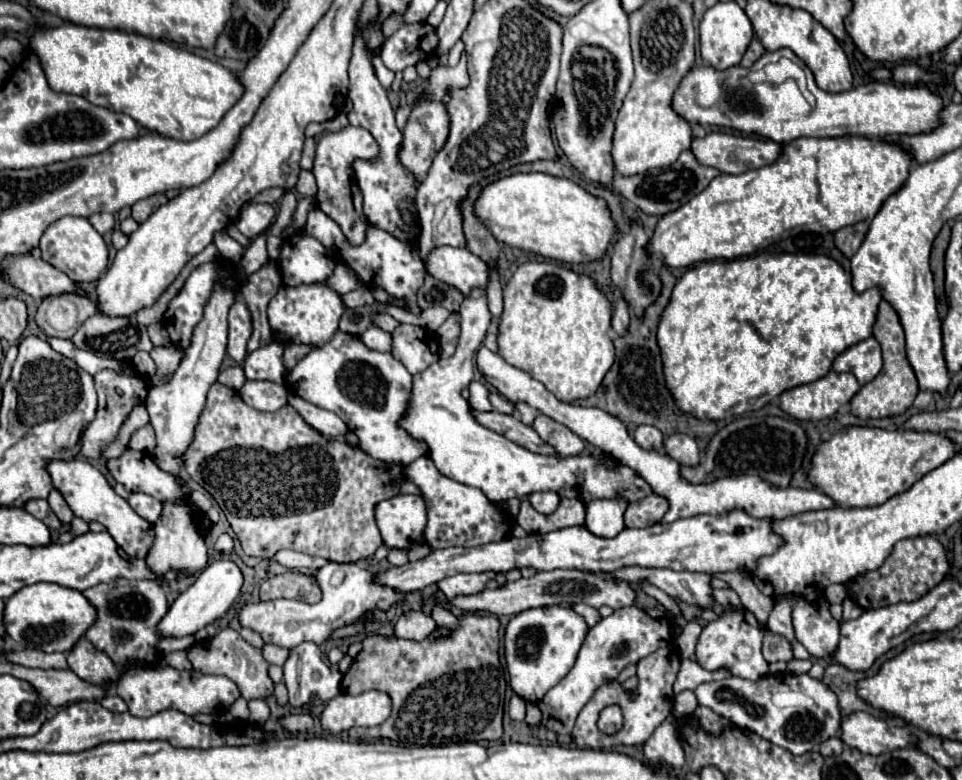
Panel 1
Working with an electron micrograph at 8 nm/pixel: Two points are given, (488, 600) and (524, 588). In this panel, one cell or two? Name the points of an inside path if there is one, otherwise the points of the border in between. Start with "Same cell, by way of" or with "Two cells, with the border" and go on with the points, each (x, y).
Same cell, by way of (506, 594)

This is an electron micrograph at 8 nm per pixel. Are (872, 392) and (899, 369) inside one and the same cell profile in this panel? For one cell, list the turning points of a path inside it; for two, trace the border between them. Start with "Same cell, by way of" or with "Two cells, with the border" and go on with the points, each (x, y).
Same cell, by way of (879, 391)

